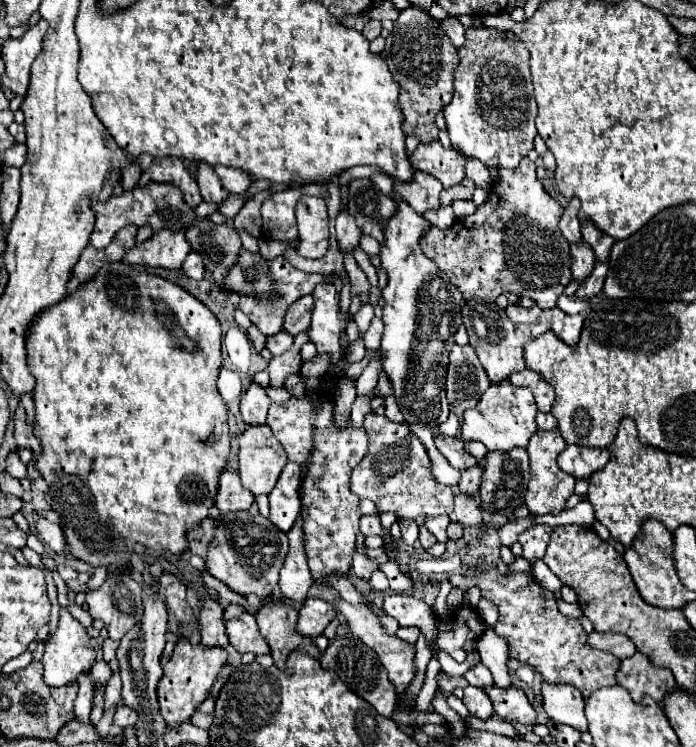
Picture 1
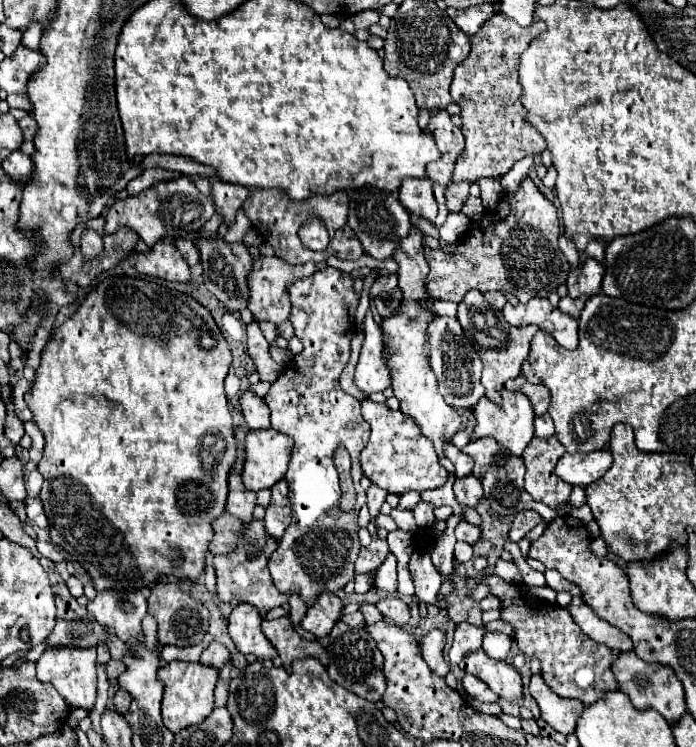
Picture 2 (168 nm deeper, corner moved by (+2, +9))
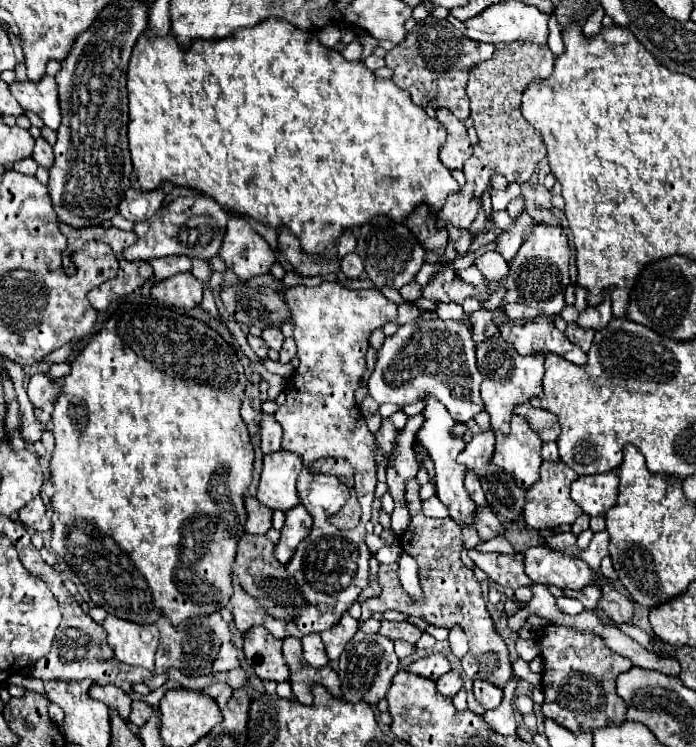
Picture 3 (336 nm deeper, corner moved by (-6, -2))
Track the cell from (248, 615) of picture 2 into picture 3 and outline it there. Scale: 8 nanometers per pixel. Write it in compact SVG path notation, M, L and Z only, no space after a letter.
M262 626L246 632L244 656L246 656L246 662L254 668L256 676L262 680L286 682L290 676L288 664L282 656L282 640L276 640Z

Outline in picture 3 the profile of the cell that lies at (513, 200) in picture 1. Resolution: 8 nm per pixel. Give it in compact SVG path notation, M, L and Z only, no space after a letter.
M538 224L534 228L532 236L520 246L514 260L510 262L508 276L502 278L500 282L490 282L488 294L480 294L474 286L464 284L460 278L456 278L452 282L446 282L444 292L448 294L448 298L452 302L462 304L464 298L468 298L468 296L478 298L478 300L488 300L498 286L504 286L506 288L504 304L506 302L518 302L518 304L540 308L546 314L560 314L560 310L564 308L564 290L570 284L570 280L568 280L568 260L570 260L570 248L568 248L568 238L566 238L564 230L558 228L558 226Z

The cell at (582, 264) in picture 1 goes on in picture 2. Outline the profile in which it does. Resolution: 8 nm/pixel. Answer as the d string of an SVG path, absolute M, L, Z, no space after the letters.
M588 257L582 265L574 267L568 273L568 295L570 297L592 297L600 291L600 283L604 277L604 265L592 257Z

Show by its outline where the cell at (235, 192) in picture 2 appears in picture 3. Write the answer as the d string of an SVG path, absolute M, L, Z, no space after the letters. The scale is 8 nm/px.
M228 220L228 230L218 256L228 268L234 270L240 280L268 274L276 262L268 242L258 232L254 232L246 220Z

